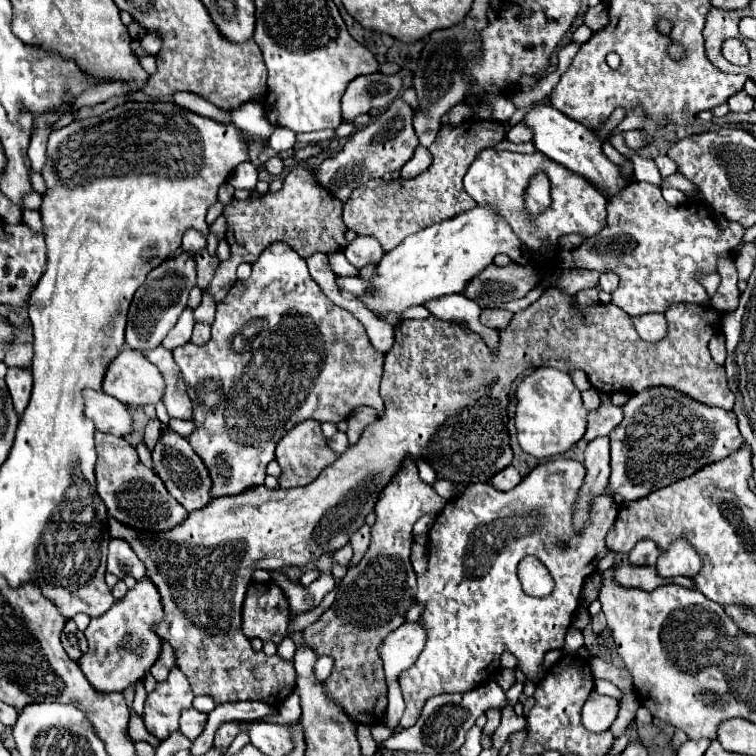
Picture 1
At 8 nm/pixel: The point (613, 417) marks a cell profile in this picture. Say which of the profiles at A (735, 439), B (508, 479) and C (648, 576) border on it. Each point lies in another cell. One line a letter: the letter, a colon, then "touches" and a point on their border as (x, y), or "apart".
A: touches (618, 423)
B: apart
C: apart

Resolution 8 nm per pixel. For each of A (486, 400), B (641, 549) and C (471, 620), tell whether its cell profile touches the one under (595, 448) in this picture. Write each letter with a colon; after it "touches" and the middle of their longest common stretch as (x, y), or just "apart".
A: apart
B: apart
C: touches (577, 500)

